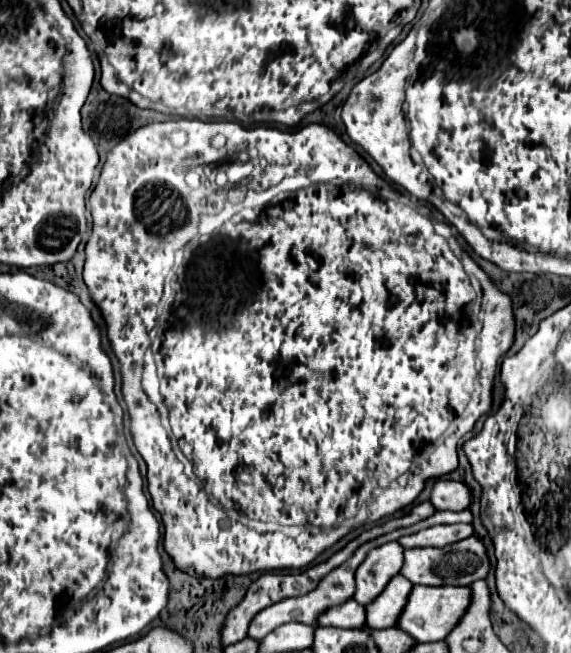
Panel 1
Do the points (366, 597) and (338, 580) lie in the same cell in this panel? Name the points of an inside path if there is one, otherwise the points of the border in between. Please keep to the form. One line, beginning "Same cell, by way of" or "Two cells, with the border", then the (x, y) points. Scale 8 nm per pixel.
Two cells, with the border (352, 600), (356, 593), (356, 572), (361, 563), (367, 558), (367, 555), (373, 549), (385, 543), (398, 542)

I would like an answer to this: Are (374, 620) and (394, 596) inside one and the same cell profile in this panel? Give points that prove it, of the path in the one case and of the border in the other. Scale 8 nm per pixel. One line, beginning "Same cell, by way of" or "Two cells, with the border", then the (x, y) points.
Same cell, by way of (389, 608)

